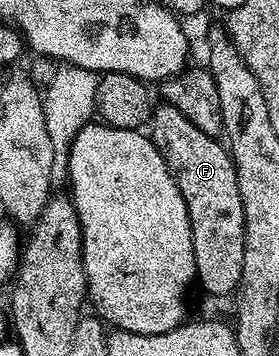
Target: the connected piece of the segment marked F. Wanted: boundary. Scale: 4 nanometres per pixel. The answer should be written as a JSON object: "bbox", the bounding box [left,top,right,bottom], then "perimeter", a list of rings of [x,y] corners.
{"bbox":[147,102,245,295],"perimeter":[[[158,102],[147,124],[147,134],[163,157],[191,221],[191,245],[195,253],[196,282],[209,295],[236,292],[243,277],[245,214],[239,181],[226,144],[207,136],[174,105]]]}

